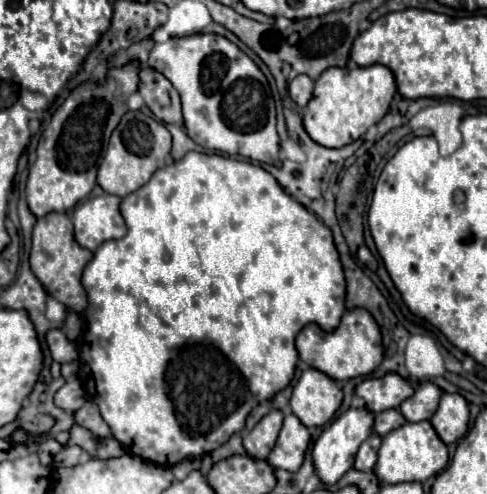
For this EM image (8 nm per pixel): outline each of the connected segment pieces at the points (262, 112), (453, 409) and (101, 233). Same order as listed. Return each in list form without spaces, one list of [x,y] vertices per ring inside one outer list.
[[[195,34],[195,36],[185,36],[185,38],[169,38],[167,42],[155,44],[147,66],[159,70],[177,88],[181,96],[181,104],[183,104],[185,130],[199,146],[209,148],[209,150],[221,150],[233,156],[239,154],[255,162],[267,162],[273,166],[281,166],[279,134],[275,128],[275,102],[271,96],[271,88],[267,84],[267,78],[259,70],[259,66],[245,52],[241,52],[233,42],[217,34]]]
[[[443,394],[431,424],[445,444],[459,440],[467,432],[469,424],[467,400],[461,394]]]
[[[101,194],[75,206],[71,220],[75,226],[75,238],[83,248],[95,252],[103,242],[123,238],[127,234],[119,202],[119,196]]]

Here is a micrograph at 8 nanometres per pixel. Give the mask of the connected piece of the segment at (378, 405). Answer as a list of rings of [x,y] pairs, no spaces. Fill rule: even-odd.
[[[389,372],[383,378],[365,378],[357,384],[355,394],[361,396],[371,412],[383,412],[389,408],[399,408],[403,400],[413,396],[413,386],[407,378]]]

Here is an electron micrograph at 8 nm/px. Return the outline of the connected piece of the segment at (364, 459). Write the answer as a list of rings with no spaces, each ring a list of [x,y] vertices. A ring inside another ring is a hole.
[[[375,432],[361,444],[359,452],[357,452],[357,458],[355,458],[355,468],[357,470],[373,470],[375,462],[377,462],[377,452],[379,452],[379,446],[381,446],[381,436],[377,436]]]

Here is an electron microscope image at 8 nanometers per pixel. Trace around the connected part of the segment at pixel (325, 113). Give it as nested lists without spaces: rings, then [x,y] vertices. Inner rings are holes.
[[[349,64],[345,68],[327,68],[315,80],[313,98],[305,106],[303,126],[307,134],[321,146],[327,148],[347,146],[351,144],[351,140],[363,136],[369,130],[369,126],[377,124],[385,116],[395,90],[397,90],[395,76],[383,64],[373,66]]]

